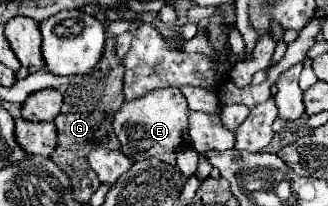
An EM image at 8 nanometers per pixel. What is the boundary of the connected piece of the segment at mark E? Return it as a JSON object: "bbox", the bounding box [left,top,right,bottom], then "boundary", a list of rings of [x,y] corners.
{"bbox":[113,88,191,164],"boundary":[[[163,88],[149,92],[141,100],[125,102],[113,118],[115,134],[121,134],[121,152],[133,162],[155,156],[167,164],[175,164],[177,152],[188,150],[191,140],[188,135],[189,106],[179,88]]]}

